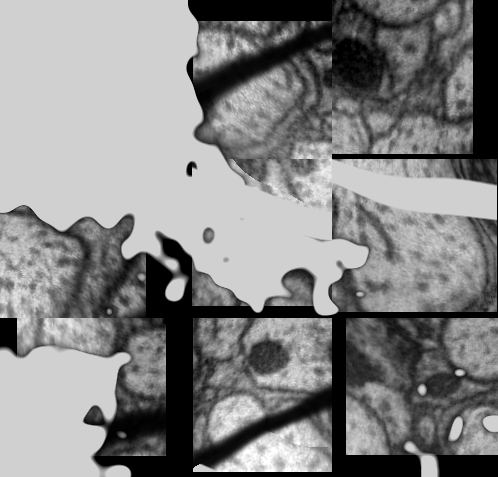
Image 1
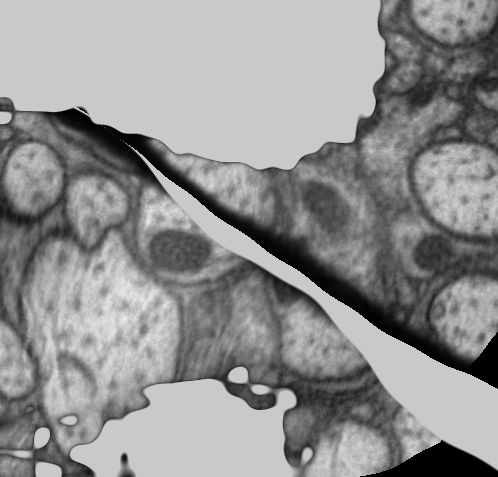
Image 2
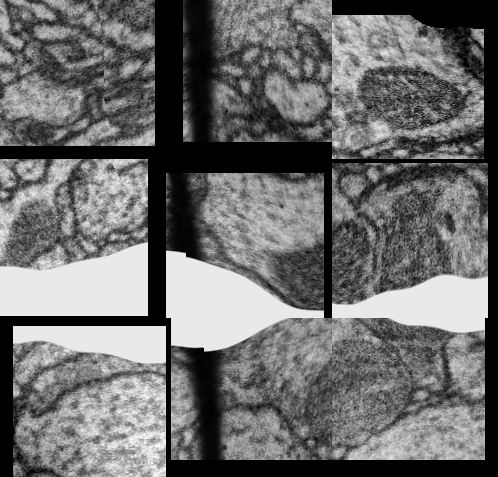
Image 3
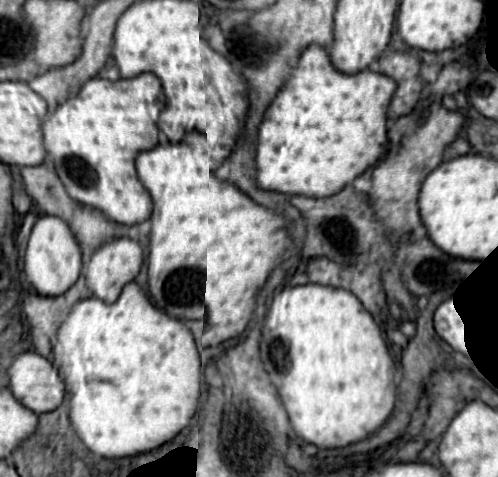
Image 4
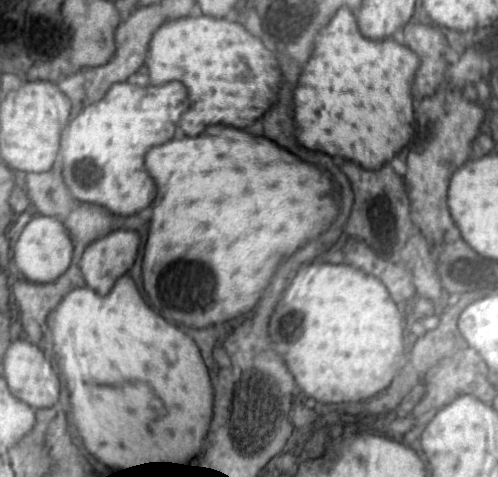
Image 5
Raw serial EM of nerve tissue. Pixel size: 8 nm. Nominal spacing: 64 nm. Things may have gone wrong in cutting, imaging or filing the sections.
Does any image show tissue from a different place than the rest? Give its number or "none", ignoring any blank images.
3

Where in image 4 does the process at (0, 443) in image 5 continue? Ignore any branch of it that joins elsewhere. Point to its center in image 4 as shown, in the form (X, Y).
(4, 423)

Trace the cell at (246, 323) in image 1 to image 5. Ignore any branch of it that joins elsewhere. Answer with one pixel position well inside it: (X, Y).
(31, 119)

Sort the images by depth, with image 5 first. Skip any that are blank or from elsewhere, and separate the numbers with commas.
5, 4, 2, 1

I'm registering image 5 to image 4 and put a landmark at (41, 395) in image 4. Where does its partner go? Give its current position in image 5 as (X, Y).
(36, 389)

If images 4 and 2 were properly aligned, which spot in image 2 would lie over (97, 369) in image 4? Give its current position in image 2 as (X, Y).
(71, 348)

